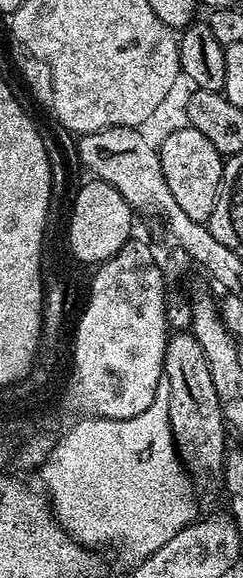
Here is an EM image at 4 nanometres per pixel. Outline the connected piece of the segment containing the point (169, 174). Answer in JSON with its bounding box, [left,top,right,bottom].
[158,125,224,224]

